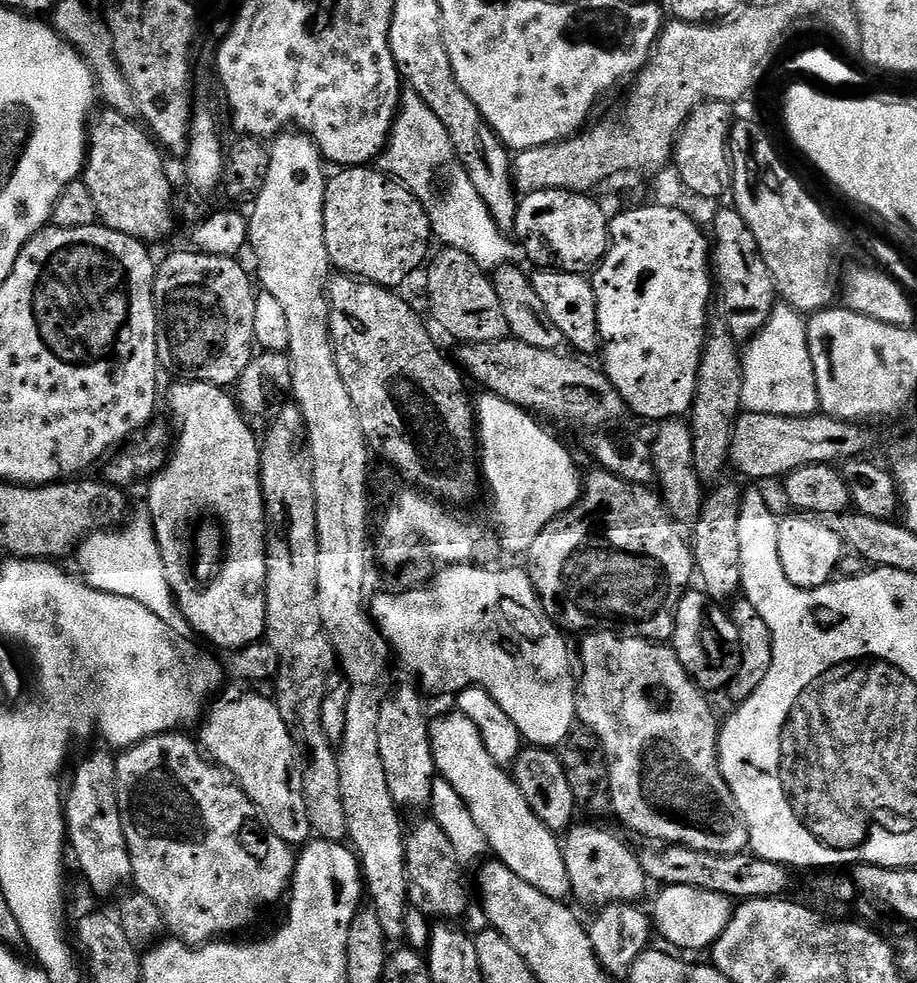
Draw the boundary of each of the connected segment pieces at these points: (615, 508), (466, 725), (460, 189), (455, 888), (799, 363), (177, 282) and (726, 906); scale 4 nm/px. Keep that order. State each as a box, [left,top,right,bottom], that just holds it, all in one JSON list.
[[527,470,694,641],[430,714,569,902],[378,91,513,269],[404,818,468,922],[742,306,820,416],[152,250,258,386],[650,886,734,952]]

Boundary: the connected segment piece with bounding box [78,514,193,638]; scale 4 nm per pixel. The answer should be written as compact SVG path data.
M144 514L134 516L119 530L95 532L84 539L84 543L78 548L79 575L84 583L100 592L118 594L122 598L134 598L134 602L142 602L146 610L158 614L158 618L166 622L170 631L181 638L191 637L193 630L190 622L186 622L186 618L178 611L170 582L166 582L166 566L162 566L162 554L158 550L152 521Z

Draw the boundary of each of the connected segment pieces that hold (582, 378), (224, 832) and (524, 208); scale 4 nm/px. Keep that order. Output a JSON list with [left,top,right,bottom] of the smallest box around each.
[[454,338,626,430],[116,731,296,946],[514,190,610,274]]

